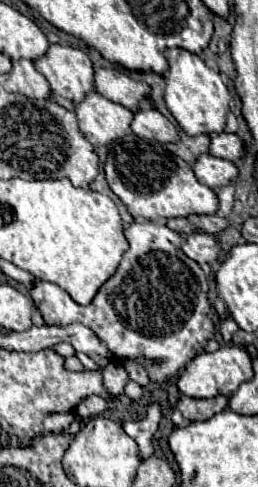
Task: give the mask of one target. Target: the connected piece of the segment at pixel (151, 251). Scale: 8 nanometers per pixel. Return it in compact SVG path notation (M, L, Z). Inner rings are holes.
M133 222L125 236L129 240L129 250L123 254L121 268L99 288L97 296L91 304L79 306L75 304L65 290L51 282L33 282L31 298L35 306L41 310L45 324L49 326L67 326L79 322L95 332L95 336L109 348L115 360L125 358L157 358L159 364L147 368L147 374L153 382L165 382L179 374L179 370L197 354L201 354L211 338L215 338L215 322L211 314L211 306L207 300L207 278L195 260L187 260L179 244L183 242L181 234L173 232L171 228L155 222Z

